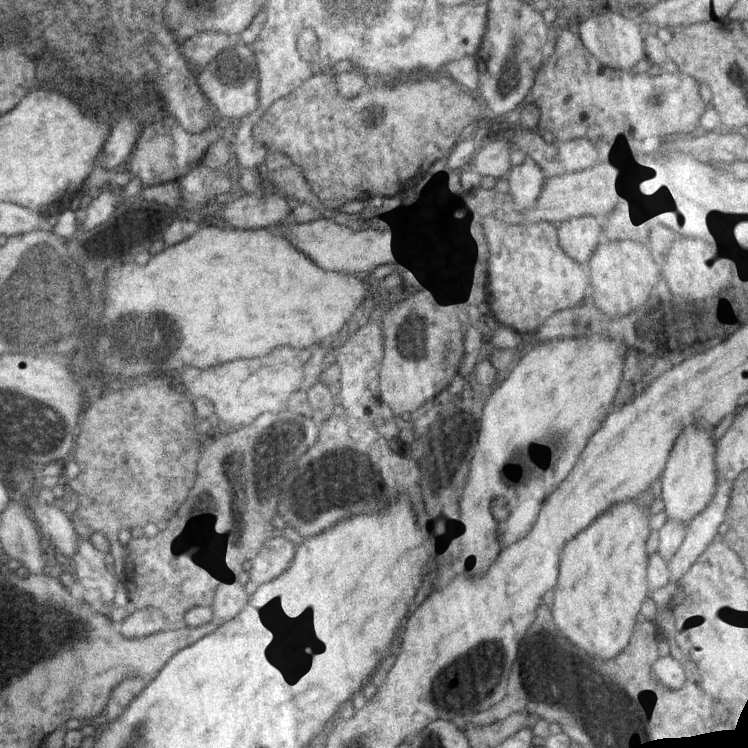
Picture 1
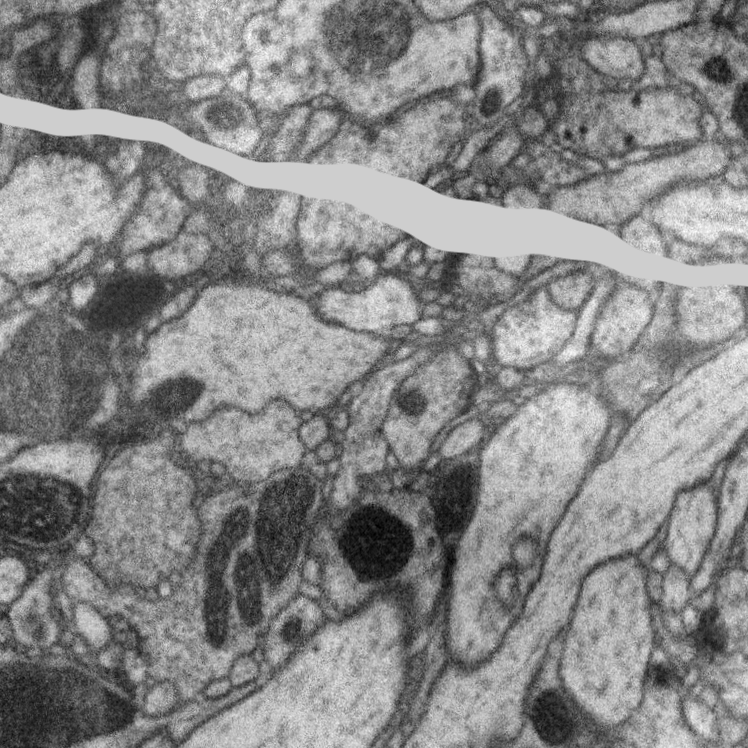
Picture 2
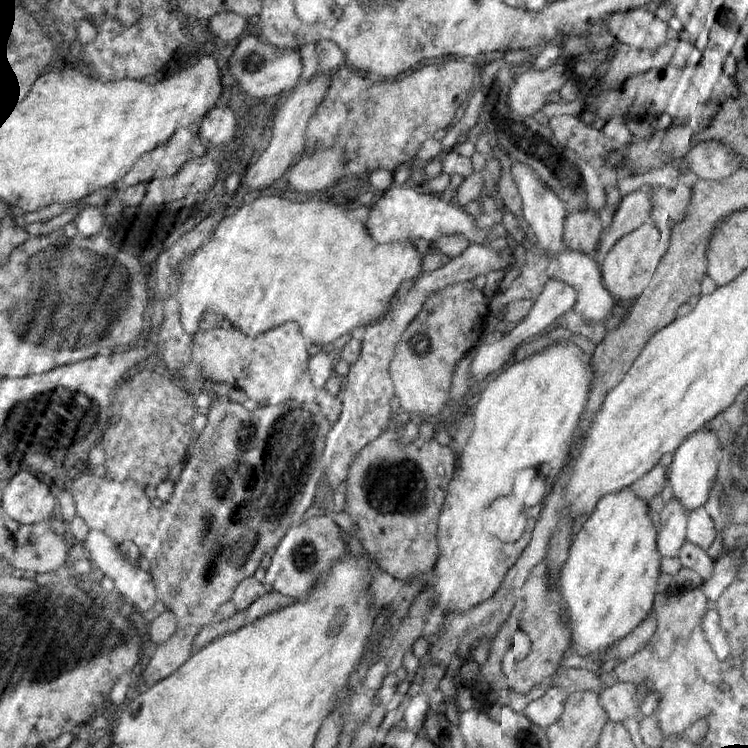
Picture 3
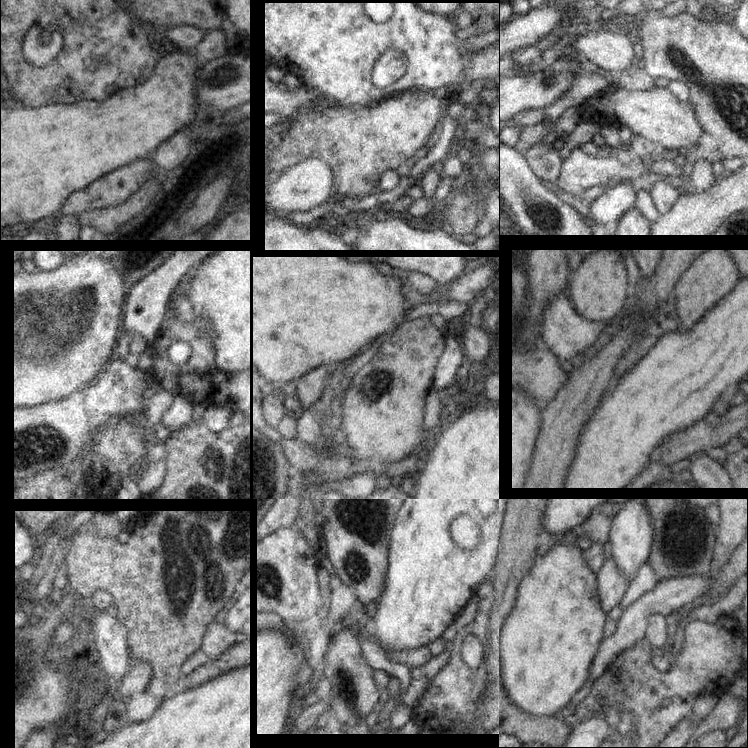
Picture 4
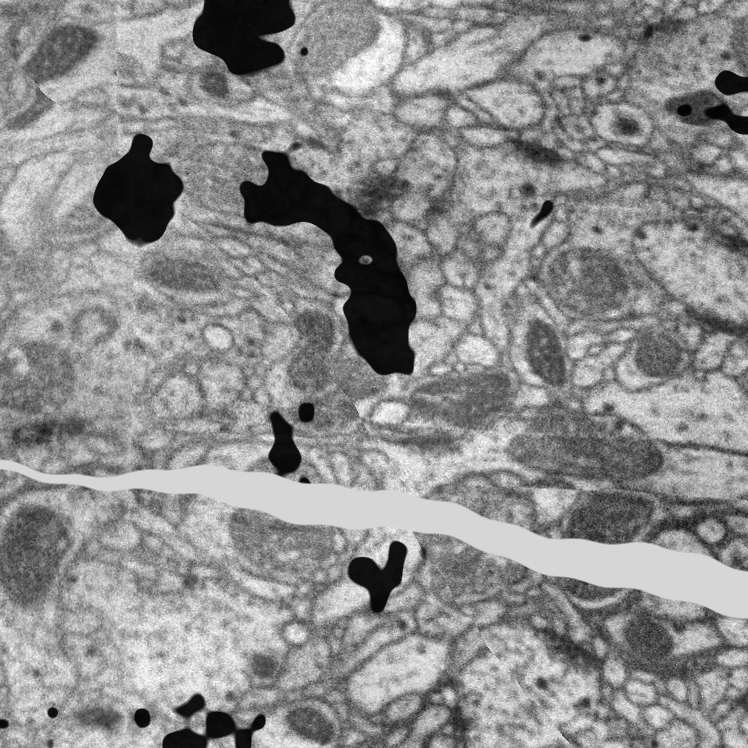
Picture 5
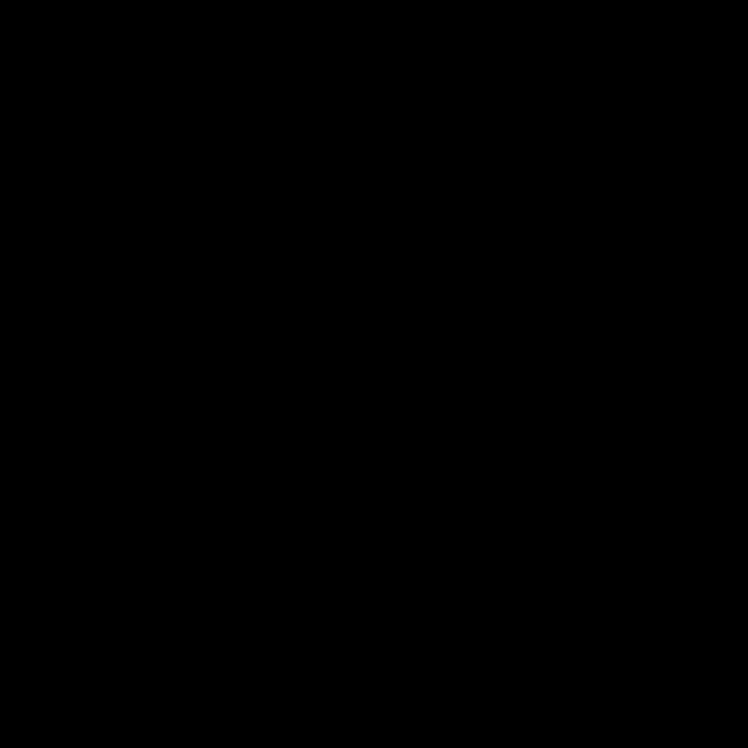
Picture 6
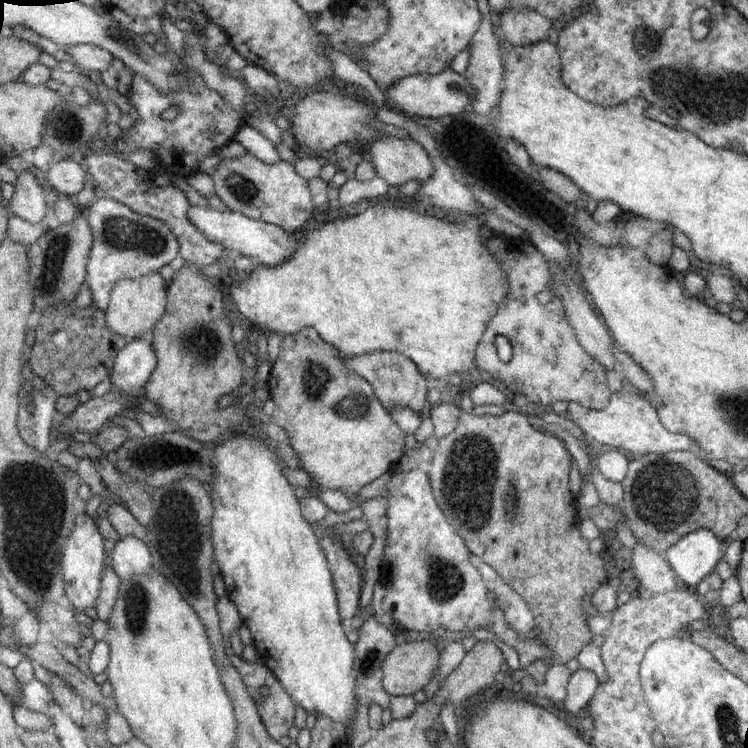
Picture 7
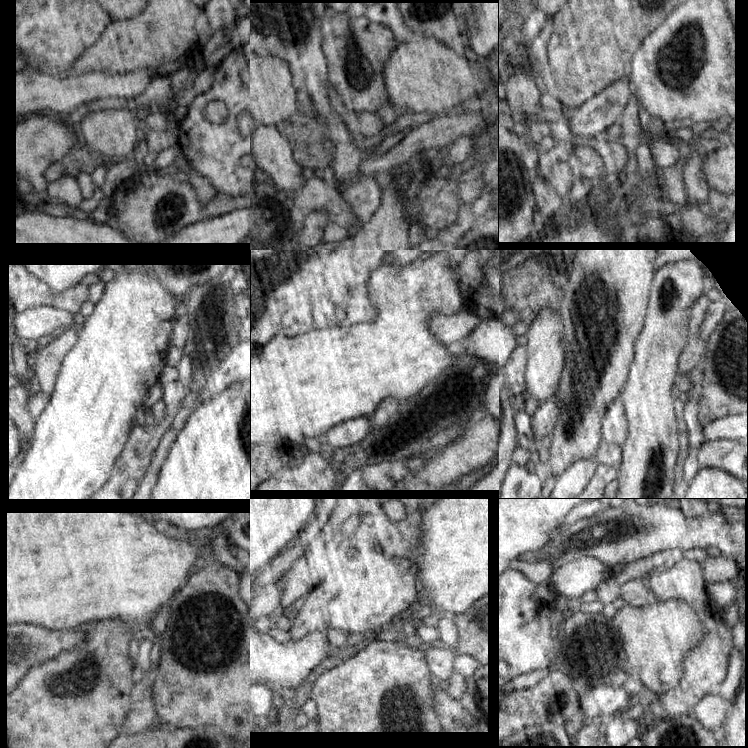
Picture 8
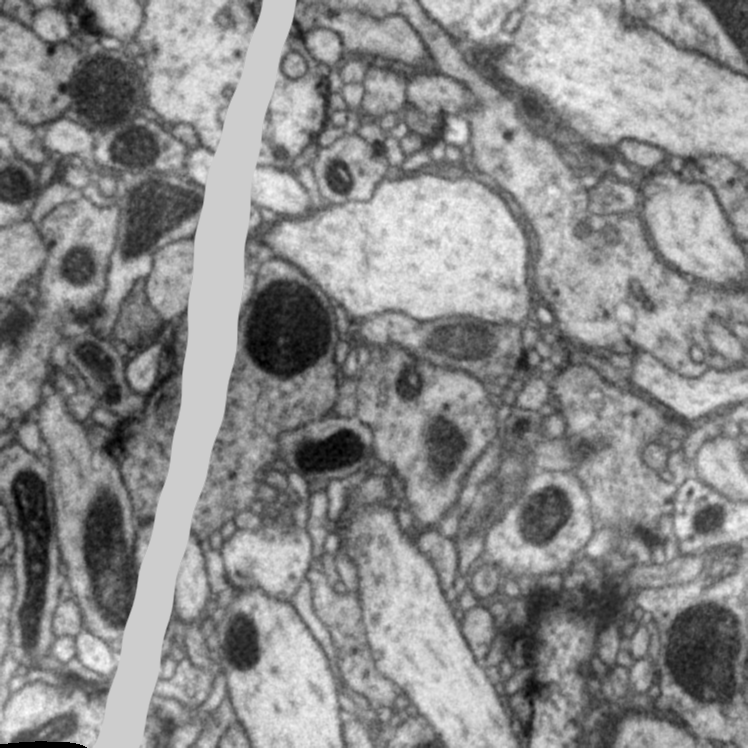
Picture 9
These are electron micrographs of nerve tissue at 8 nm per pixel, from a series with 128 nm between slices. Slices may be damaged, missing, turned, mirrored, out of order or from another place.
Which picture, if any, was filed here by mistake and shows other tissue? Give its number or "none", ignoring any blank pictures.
5

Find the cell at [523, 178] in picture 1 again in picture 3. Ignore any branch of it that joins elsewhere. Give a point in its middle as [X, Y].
[546, 214]

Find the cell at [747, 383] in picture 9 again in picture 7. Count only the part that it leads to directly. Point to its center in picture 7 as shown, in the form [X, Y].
[626, 424]

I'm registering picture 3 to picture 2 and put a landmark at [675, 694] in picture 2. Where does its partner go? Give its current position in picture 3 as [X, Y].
[691, 605]

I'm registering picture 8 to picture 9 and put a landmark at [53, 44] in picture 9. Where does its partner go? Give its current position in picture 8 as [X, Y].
[645, 604]

